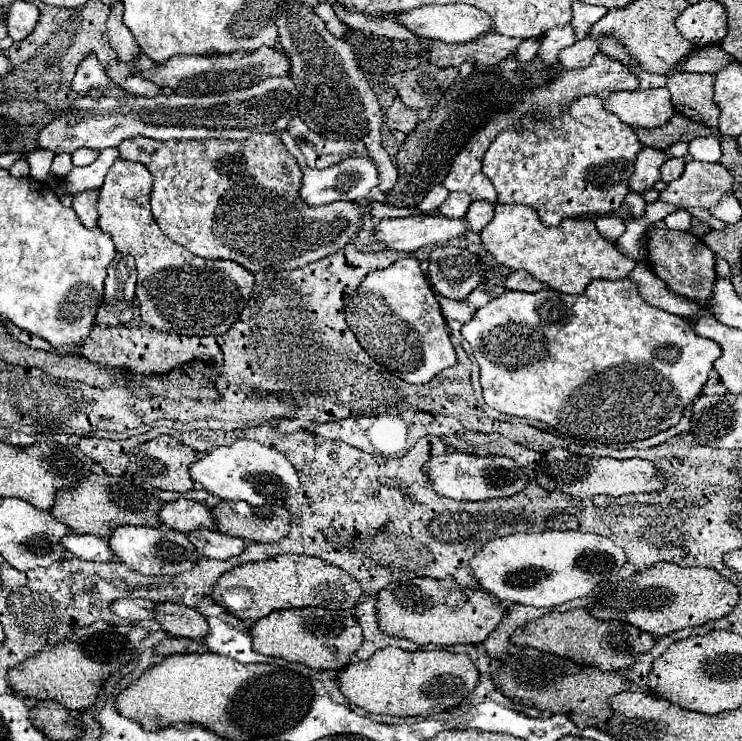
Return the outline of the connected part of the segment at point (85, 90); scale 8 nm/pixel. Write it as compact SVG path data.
M96 55L92 57L86 57L74 79L72 79L72 85L70 85L70 91L76 93L76 95L88 95L90 89L102 89L104 91L104 97L136 97L136 95L130 95L128 91L124 91L118 83L112 83L112 79L108 79L108 75L104 73L104 67L96 61Z

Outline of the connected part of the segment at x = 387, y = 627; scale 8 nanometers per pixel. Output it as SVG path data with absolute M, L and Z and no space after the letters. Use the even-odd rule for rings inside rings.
M414 577L414 579L400 579L392 581L388 587L380 589L376 595L376 619L380 623L380 631L386 635L402 637L414 641L418 645L456 645L456 643L482 643L488 633L496 629L502 619L504 605L484 593L482 589L460 589L452 579L430 579L430 577Z

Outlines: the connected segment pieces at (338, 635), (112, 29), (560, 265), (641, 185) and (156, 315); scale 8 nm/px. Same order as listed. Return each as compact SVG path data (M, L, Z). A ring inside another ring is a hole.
M280 609L262 617L250 629L256 653L280 657L284 661L302 663L310 669L342 669L348 665L350 655L362 643L362 629L352 617L350 609Z
M120 1L112 3L110 7L110 15L108 15L108 41L110 47L116 53L116 59L124 59L124 63L136 63L136 59L142 55L138 43L134 43L132 33L128 31L128 27L122 23L122 7Z
M496 205L496 215L482 229L480 238L502 265L514 271L524 269L562 293L582 293L592 279L624 279L636 265L632 259L626 259L614 243L600 237L594 221L566 219L558 227L544 227L536 211L524 205Z
M644 147L638 155L636 155L636 165L634 165L634 173L628 181L630 191L636 193L646 193L654 187L654 183L660 179L660 167L668 157L664 153L660 153L658 149L652 147Z
M116 159L100 187L98 227L112 237L116 251L128 253L136 259L136 297L140 303L140 319L160 331L196 335L196 331L176 327L174 303L246 303L254 295L254 275L234 261L202 259L192 255L186 247L168 239L152 215L150 189L152 177L146 166L136 161Z

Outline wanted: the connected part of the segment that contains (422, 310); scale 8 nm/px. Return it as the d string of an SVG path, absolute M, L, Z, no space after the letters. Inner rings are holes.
M406 257L394 265L378 271L370 271L362 285L348 297L346 321L358 337L364 351L384 367L410 367L410 375L438 375L440 371L456 363L456 353L450 343L450 333L442 317L440 305L420 271L420 261Z

